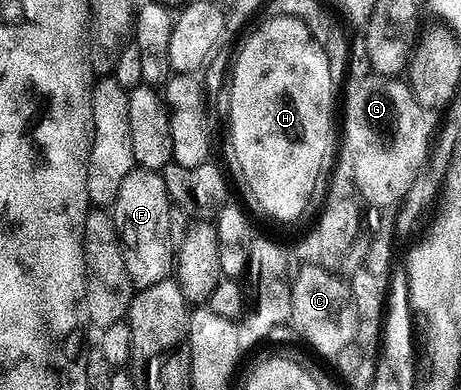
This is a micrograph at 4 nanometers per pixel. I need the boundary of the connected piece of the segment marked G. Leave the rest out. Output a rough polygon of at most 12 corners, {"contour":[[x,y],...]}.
{"contour":[[373,73],[346,91],[363,204],[394,209],[427,164],[428,111]]}

